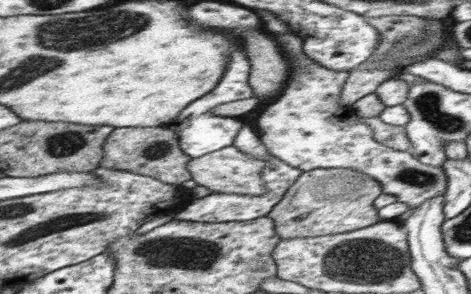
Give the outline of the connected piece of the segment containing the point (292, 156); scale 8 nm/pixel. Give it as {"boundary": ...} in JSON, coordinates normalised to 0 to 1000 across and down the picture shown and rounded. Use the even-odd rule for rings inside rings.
{"boundary":[[[586,112],[582,126],[614,231],[594,327],[544,395],[548,476],[563,497],[567,524],[639,585],[741,575],[794,605],[811,633],[811,653],[868,701],[841,745],[845,762],[896,687],[945,653],[949,605],[936,568],[894,554],[866,514],[815,497],[792,473],[792,442],[743,367],[711,364],[722,350],[739,245],[696,238],[667,214],[643,180],[641,133],[628,119]]]}

